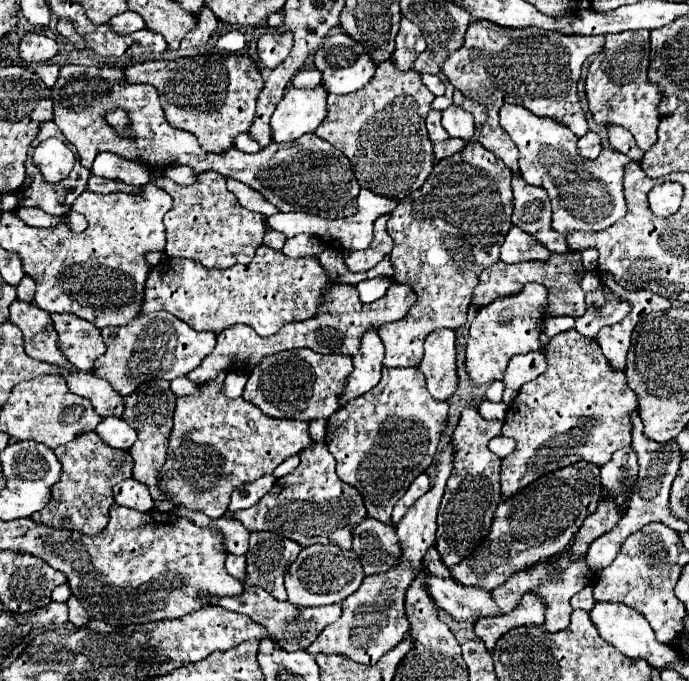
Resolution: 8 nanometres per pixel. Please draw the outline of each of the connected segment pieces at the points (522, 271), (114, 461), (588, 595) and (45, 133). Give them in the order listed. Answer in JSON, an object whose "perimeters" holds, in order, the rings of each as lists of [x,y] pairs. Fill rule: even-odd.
{"perimeters":[[[[568,251],[568,253],[552,253],[546,261],[524,261],[516,265],[508,265],[504,261],[498,261],[484,269],[478,277],[478,287],[474,289],[472,303],[482,307],[492,303],[492,299],[502,297],[506,293],[518,293],[524,283],[542,283],[550,289],[550,303],[546,309],[546,315],[570,315],[570,317],[580,317],[584,313],[584,291],[580,289],[580,281],[584,277],[584,267],[578,251]]],[[[84,433],[74,441],[54,449],[62,463],[62,477],[52,487],[52,501],[38,513],[34,521],[40,521],[58,529],[76,529],[86,535],[96,535],[108,525],[108,509],[114,503],[112,487],[124,477],[132,475],[132,457],[128,451],[108,447],[96,433]]],[[[586,585],[580,593],[576,593],[576,595],[570,599],[570,605],[572,605],[572,609],[590,611],[592,605],[594,605],[594,585]]],[[[46,121],[46,125],[44,125],[44,123],[40,125],[40,131],[38,131],[38,137],[34,139],[30,147],[36,147],[42,141],[50,137],[55,137],[61,140],[65,140],[64,135],[60,133],[60,129],[58,129],[56,125],[54,125],[54,121]]]]}

